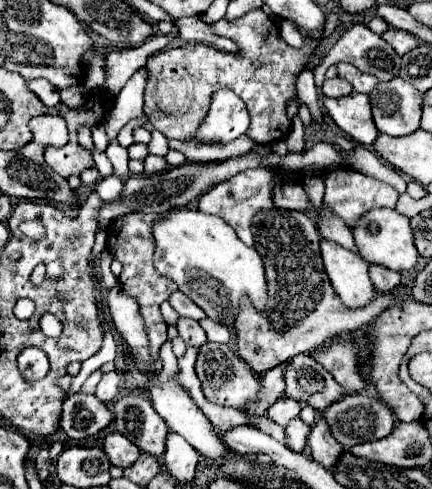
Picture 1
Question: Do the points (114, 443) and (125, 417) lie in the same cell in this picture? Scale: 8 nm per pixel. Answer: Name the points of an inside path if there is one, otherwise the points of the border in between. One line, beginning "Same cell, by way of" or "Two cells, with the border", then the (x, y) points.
Two cells, with the border (116, 430), (123, 434), (127, 440), (136, 444), (142, 452)

